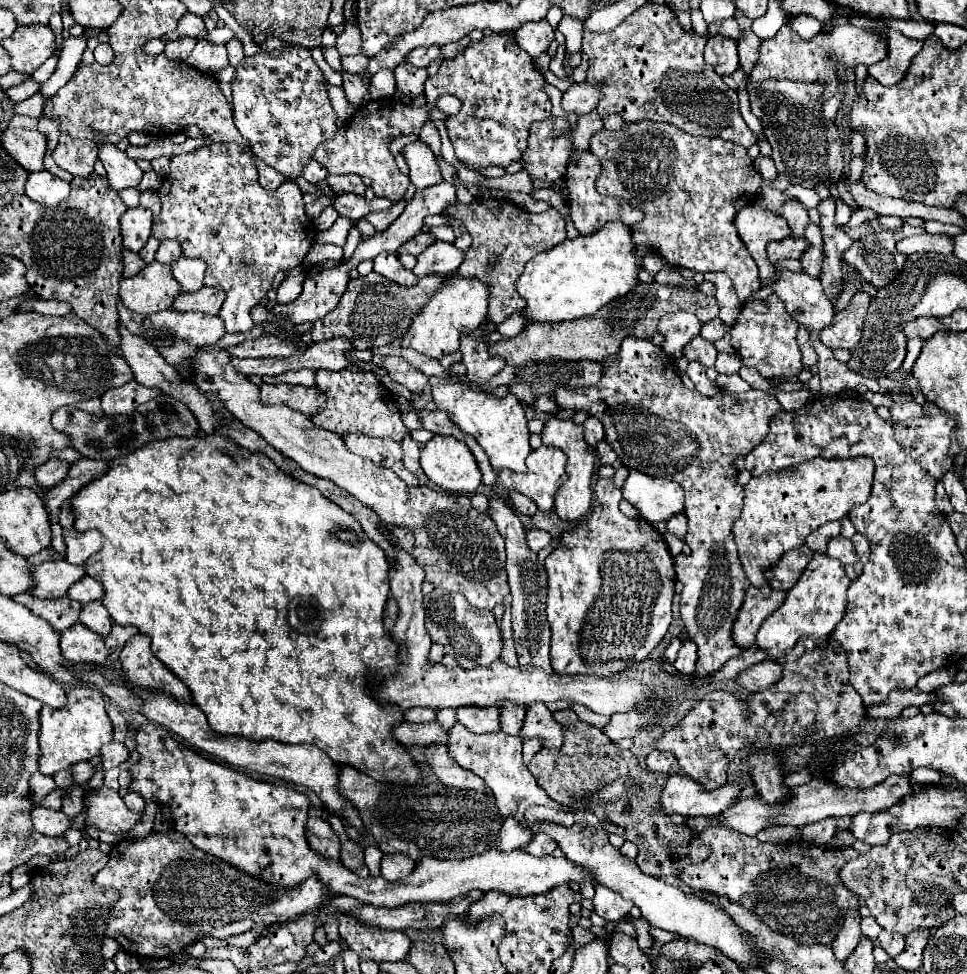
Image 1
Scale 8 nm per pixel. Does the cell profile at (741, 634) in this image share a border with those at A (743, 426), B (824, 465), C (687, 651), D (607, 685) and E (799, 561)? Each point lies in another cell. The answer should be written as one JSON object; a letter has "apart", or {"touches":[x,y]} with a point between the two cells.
{"A":{"touches":[734,619]},"B":{"touches":[758,586]},"C":"apart","D":"apart","E":{"touches":[776,589]}}

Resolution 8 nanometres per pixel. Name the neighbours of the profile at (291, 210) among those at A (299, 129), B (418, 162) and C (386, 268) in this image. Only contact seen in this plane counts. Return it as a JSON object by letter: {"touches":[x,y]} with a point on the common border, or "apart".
{"A":{"touches":[251,150]},"B":"apart","C":"apart"}

